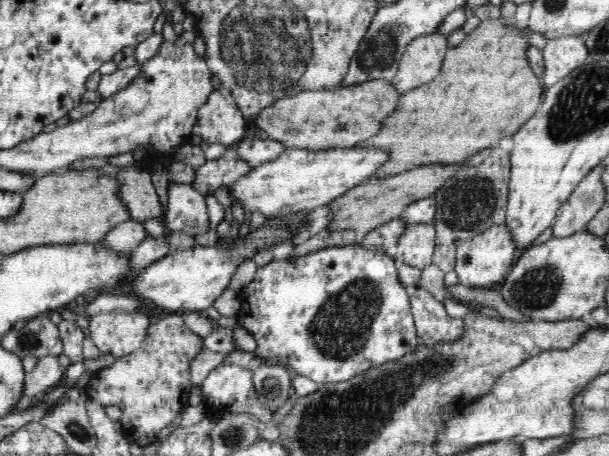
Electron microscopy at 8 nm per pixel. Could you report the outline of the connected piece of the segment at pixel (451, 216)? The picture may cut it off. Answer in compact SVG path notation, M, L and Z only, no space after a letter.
M499 145L489 149L485 153L483 163L475 167L459 167L455 171L455 177L445 181L445 185L437 190L433 198L435 200L436 240L432 263L437 265L444 273L453 271L456 264L456 247L461 241L465 241L479 235L493 227L504 223L508 187L510 181L510 153L503 151Z

